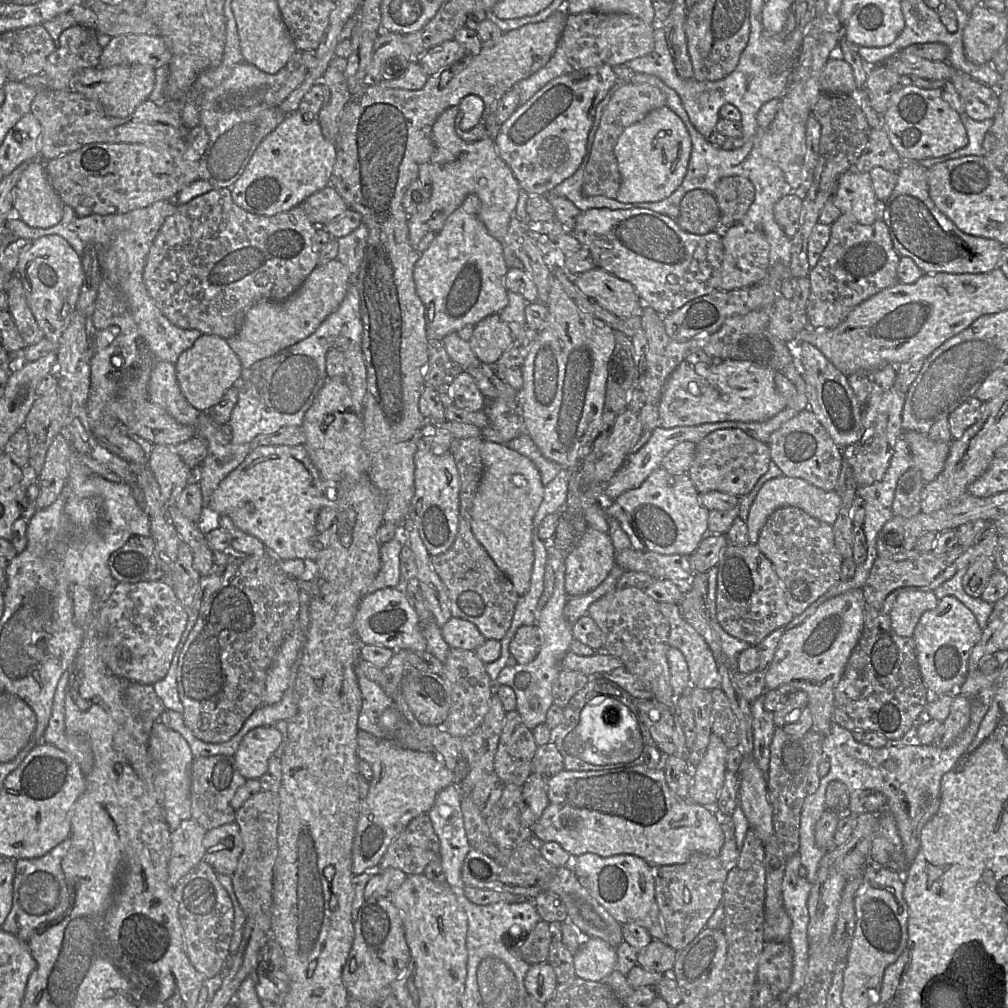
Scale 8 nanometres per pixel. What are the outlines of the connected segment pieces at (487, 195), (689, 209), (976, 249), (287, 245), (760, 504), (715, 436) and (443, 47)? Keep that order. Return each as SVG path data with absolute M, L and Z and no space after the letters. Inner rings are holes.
M449 107L433 124L432 139L435 148L429 160L432 190L427 204L408 217L409 242L411 246L416 247L426 233L438 233L466 196L475 194L480 200L477 216L488 233L502 244L505 263L508 268L512 268L517 257L505 243L505 236L509 222L515 215L520 186L509 166L499 156L493 138L465 142L457 135L454 122L457 112L458 107Z
M703 189L689 191L680 202L678 225L694 235L721 231L720 209L715 195Z
M909 161L897 172L897 184L887 200L881 201L880 217L886 223L893 246L900 256L913 259L924 273L987 273L998 267L1003 245L990 238L969 235L943 214L929 194L927 169L919 161Z
M216 188L184 205L178 205L176 212L165 220L150 248L143 271L143 280L154 303L173 325L182 329L195 329L202 334L217 335L229 339L240 330L247 311L253 305L261 301L284 301L302 285L311 271L318 265L319 253L313 249L315 233L316 226L310 222L300 205L273 216L257 215L238 207L232 200L229 188Z
M782 475L780 477L769 479L763 484L753 500L749 510L748 519L746 520L750 543L757 544L761 529L765 525L769 516L778 508L786 506L798 507L808 515L833 525L838 518L841 507L841 498L835 490L825 491L801 478Z
M725 428L711 432L696 445L687 474L700 494L720 491L742 497L748 494L759 478L767 472L771 460L768 444L741 429Z
M445 41L429 49L418 59L425 73L430 77L445 67L452 66L466 56L466 50L457 41Z

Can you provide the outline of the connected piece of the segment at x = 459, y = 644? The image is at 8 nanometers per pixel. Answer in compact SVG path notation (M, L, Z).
M453 616L441 628L441 633L449 647L456 649L475 651L486 641L473 623Z

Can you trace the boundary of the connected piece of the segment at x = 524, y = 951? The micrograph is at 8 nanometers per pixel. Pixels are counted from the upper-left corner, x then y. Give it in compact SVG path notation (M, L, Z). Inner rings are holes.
M540 920L534 929L517 942L518 934L505 936L505 943L529 965L548 961L550 945L553 941L553 929L550 924Z

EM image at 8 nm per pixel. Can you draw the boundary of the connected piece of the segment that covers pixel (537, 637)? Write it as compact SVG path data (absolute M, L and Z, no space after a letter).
M537 624L521 626L509 645L510 655L519 664L532 662L541 650L543 634Z

